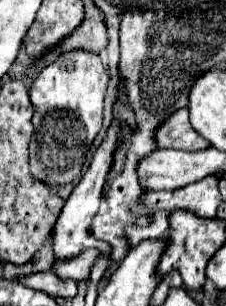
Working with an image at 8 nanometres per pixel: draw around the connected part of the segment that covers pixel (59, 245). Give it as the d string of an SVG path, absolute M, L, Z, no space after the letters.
M117 120L109 126L107 134L105 134L105 140L103 144L95 150L93 154L93 160L91 160L91 166L89 170L85 172L85 176L81 178L81 182L73 188L71 196L65 200L63 204L63 210L55 222L55 228L53 228L53 260L59 262L59 260L67 260L67 258L73 258L77 254L81 254L83 250L87 248L97 248L101 252L109 250L109 244L107 242L101 242L101 240L95 240L91 234L89 234L89 226L91 226L91 220L99 208L99 202L101 202L101 190L103 190L103 184L105 184L105 178L107 178L107 172L111 168L111 162L113 162L113 150L115 150L115 144L117 144L117 134L119 134L119 124Z

